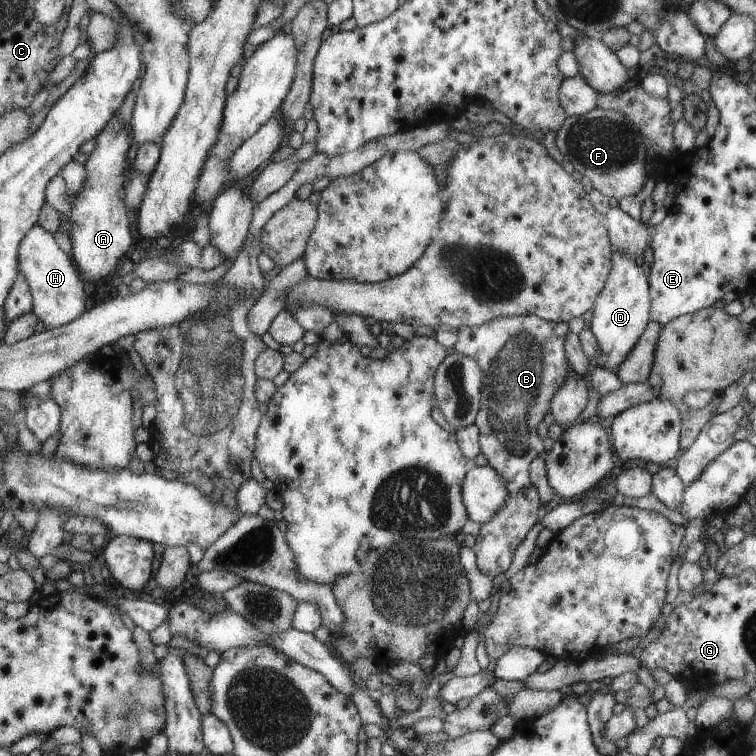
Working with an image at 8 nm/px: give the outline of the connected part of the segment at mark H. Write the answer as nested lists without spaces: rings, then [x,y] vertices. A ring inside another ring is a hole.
[[[40,224],[32,230],[21,246],[21,270],[28,276],[35,297],[35,313],[50,329],[72,324],[82,316],[86,292],[78,276],[72,255],[62,250],[58,238]]]

